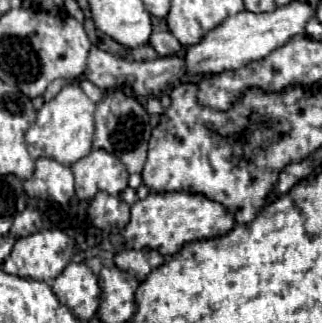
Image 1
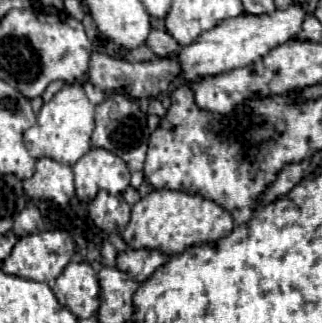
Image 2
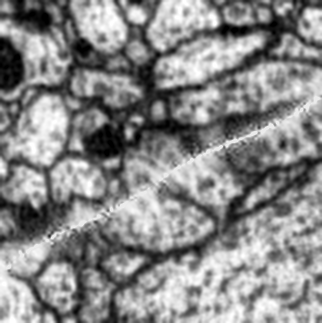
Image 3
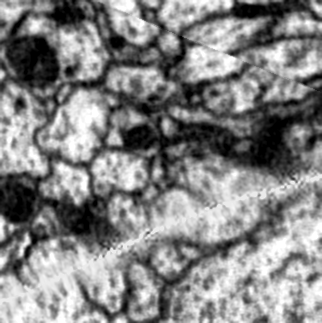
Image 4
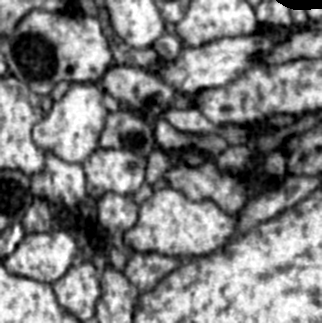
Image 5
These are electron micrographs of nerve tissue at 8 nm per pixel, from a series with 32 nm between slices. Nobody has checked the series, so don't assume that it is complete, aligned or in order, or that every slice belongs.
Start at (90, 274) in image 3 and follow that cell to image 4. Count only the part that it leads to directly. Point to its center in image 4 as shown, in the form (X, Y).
(144, 288)

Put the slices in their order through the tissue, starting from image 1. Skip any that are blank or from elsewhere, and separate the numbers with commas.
1, 2, 3, 4, 5

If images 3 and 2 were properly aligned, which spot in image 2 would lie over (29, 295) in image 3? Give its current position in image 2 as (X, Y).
(49, 299)

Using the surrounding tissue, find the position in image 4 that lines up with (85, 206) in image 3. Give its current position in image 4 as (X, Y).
(125, 198)

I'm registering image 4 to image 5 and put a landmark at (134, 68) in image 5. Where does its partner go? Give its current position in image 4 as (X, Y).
(134, 67)

